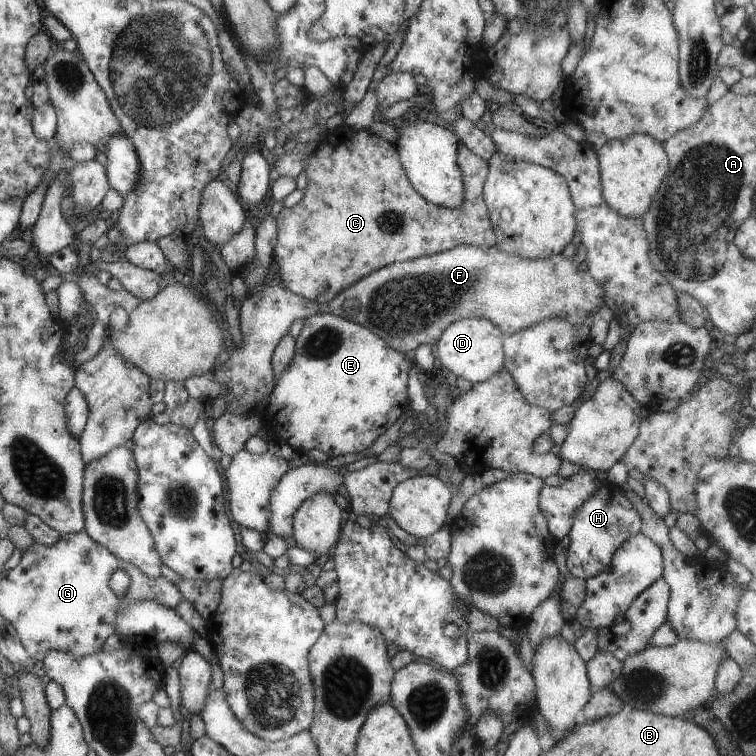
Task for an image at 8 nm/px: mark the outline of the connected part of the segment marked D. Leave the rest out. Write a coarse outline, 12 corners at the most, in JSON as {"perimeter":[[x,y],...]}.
{"perimeter":[[465,317],[436,340],[435,356],[456,377],[486,381],[504,363],[505,335]]}

